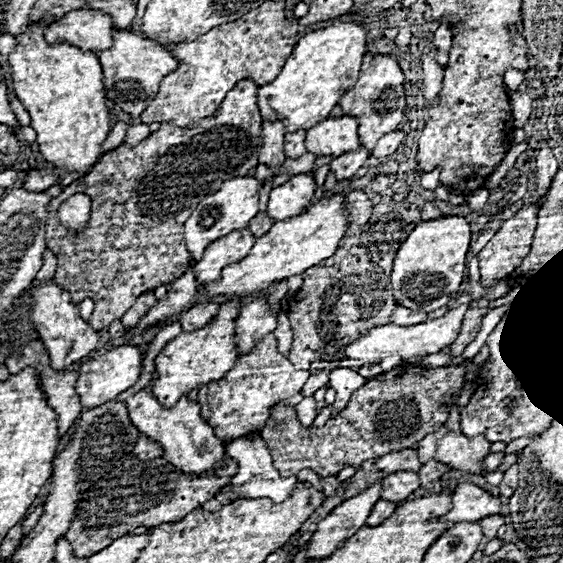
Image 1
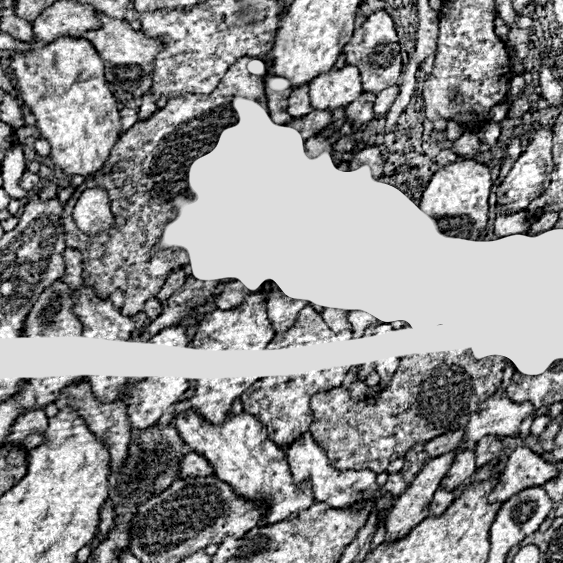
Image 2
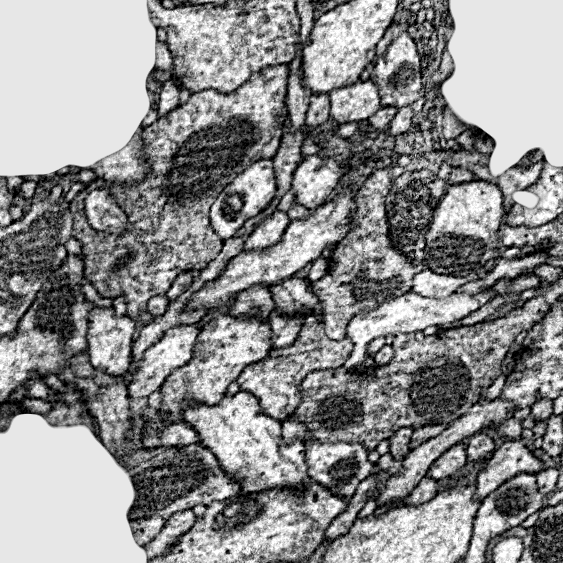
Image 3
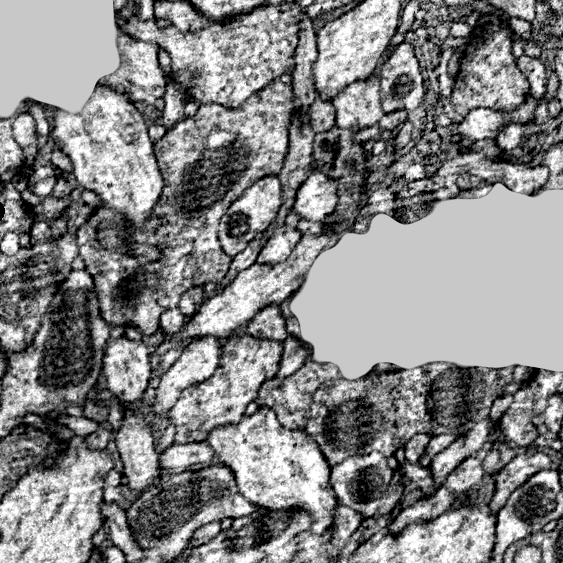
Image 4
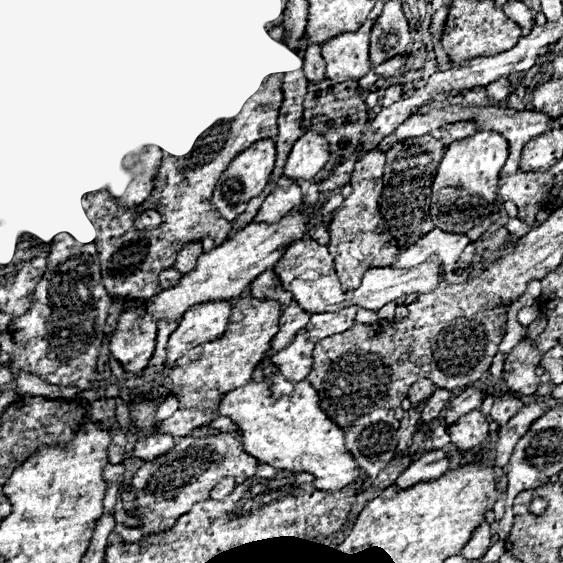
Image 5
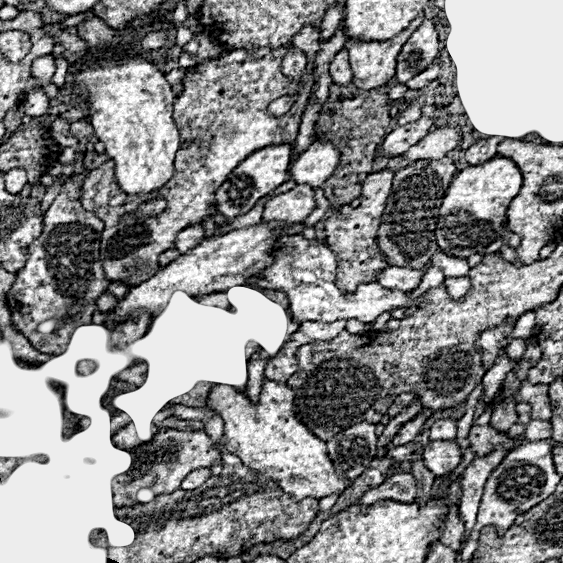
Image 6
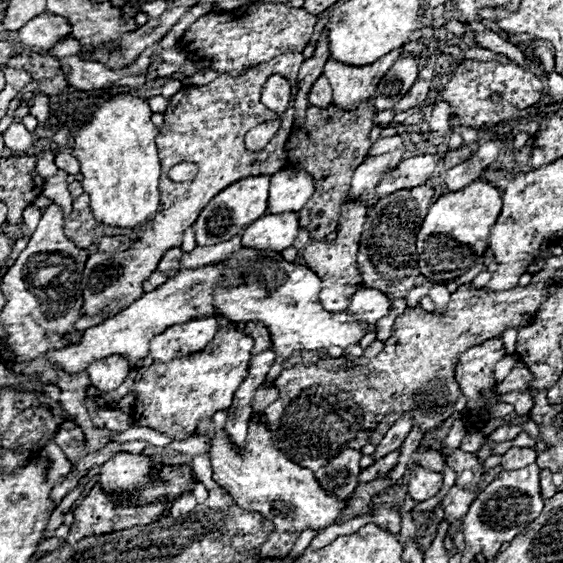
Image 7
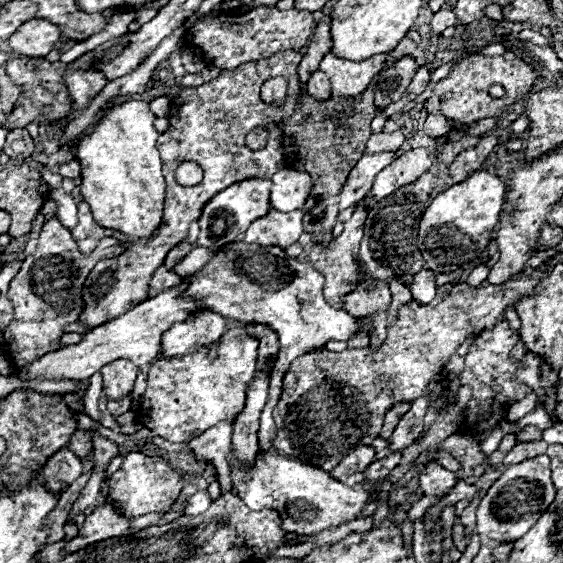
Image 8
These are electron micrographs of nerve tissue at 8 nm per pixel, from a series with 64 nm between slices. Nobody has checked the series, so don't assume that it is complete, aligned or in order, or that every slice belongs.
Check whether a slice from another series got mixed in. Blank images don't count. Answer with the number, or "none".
none

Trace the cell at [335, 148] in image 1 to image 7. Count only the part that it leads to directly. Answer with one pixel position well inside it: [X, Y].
[351, 85]

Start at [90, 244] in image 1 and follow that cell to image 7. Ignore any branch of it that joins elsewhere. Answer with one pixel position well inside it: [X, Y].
[205, 124]

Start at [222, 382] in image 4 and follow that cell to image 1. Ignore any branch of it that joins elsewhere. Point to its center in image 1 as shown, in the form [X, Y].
[197, 358]

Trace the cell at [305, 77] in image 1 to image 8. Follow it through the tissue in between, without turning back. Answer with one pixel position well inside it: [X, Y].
[377, 15]

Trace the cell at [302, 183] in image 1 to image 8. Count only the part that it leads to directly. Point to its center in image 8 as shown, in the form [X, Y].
[290, 190]

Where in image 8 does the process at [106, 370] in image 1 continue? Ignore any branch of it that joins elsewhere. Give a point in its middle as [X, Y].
[204, 328]

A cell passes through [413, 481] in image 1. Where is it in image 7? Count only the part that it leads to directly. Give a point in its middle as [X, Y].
[423, 485]

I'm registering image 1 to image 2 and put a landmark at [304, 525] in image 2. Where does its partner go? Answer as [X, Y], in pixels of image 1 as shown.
[239, 516]

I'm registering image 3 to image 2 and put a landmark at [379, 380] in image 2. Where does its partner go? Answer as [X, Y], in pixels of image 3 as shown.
[376, 369]

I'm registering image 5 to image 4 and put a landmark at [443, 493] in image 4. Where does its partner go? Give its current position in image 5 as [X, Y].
[452, 443]

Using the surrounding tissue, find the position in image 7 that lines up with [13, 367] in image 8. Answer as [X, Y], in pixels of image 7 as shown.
[5, 360]

